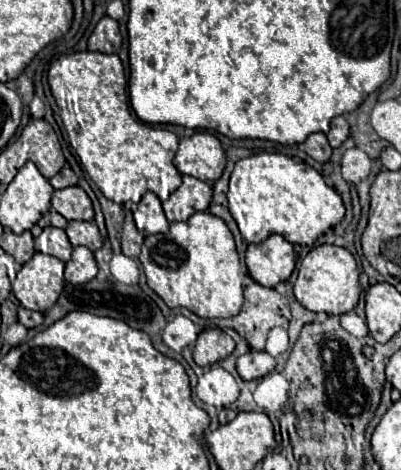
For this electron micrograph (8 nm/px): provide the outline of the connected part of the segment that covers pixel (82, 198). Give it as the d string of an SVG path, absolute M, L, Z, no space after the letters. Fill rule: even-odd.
M67 187L59 189L53 193L51 207L61 213L67 221L81 219L81 221L91 221L93 219L93 205L87 193L81 187Z

